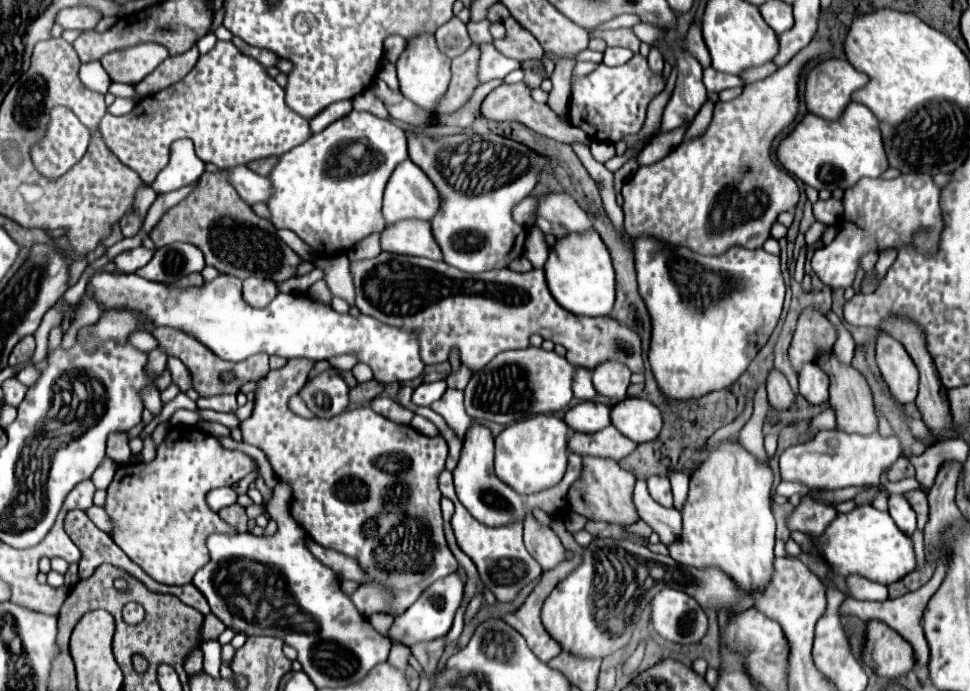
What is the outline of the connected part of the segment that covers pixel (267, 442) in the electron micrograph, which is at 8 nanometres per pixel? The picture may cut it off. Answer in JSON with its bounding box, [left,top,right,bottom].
[240,360,456,614]

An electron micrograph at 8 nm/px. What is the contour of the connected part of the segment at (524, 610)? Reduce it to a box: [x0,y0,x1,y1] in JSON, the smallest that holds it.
[500,514,584,662]

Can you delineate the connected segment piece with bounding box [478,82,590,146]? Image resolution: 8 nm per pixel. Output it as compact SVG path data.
M518 82L518 84L502 84L498 88L494 88L486 100L482 100L480 108L478 108L478 116L486 118L486 120L494 120L494 122L520 122L528 128L532 128L534 132L542 134L542 136L548 136L556 142L562 142L562 144L574 144L574 142L582 142L586 146L590 146L590 138L586 132L582 132L580 128L576 126L570 126L568 122L560 120L556 116L556 112L550 110L548 104L538 104L532 100L530 96L530 88L524 84L524 82Z

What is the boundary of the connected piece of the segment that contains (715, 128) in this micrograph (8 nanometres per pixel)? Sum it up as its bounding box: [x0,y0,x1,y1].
[622,38,830,256]

